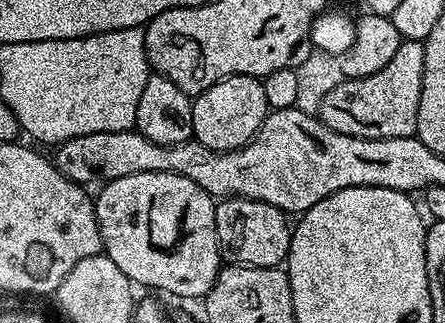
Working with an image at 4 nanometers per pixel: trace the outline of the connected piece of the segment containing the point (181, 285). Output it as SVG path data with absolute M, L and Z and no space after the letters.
M140 173L139 175L123 175L123 179L104 182L98 189L101 190L95 193L95 204L97 207L97 226L101 232L101 247L104 256L109 257L111 263L115 263L115 267L119 267L119 271L123 271L123 275L127 275L127 279L133 282L134 286L146 285L149 289L162 289L163 292L170 293L173 297L197 297L197 299L203 299L209 294L211 287L217 281L217 276L222 271L223 254L221 245L217 242L217 228L215 227L217 207L214 198L210 197L207 191L203 191L203 187L191 183L191 179L187 179L183 175Z

